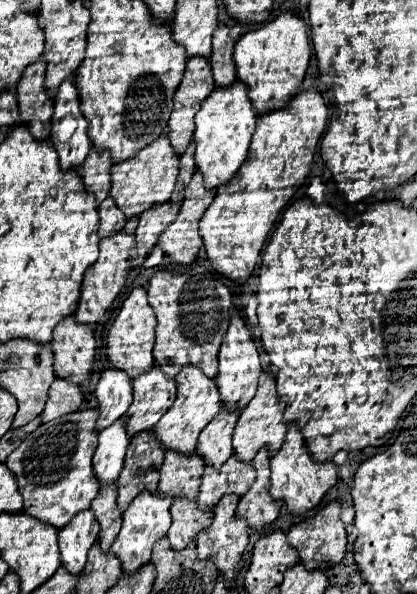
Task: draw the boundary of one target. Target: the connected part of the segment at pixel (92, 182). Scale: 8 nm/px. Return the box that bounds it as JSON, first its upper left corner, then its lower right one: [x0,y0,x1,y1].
[79,150,113,204]

